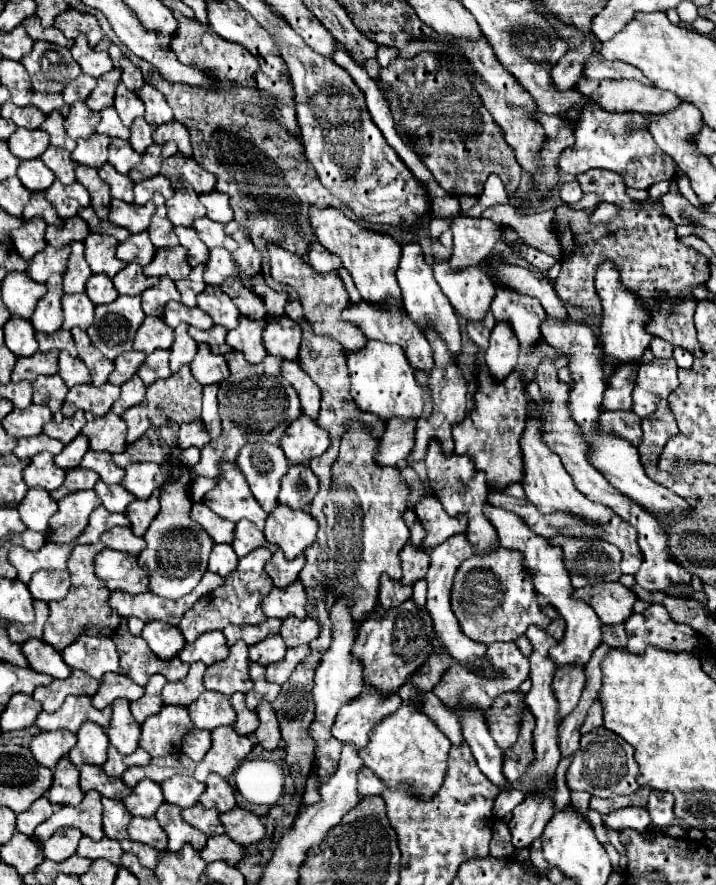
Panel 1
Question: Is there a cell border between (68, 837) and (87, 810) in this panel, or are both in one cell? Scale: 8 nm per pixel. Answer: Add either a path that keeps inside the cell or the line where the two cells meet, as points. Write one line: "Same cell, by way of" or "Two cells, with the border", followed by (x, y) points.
Two cells, with the border (41, 844), (44, 844), (46, 841), (48, 841), (48, 839), (58, 829), (63, 829), (64, 827), (75, 827), (83, 833), (83, 836)

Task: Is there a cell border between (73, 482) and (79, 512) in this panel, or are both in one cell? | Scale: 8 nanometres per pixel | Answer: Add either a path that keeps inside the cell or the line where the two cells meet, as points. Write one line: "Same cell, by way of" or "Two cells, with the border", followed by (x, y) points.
Two cells, with the border (57, 502), (60, 499), (62, 499), (62, 497), (68, 496), (70, 493), (75, 493), (76, 491), (93, 490)

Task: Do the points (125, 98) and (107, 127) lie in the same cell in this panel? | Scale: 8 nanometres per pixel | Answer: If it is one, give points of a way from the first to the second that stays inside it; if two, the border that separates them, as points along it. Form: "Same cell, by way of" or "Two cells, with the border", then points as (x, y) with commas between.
Two cells, with the border (113, 106), (116, 108), (116, 111), (118, 112), (118, 115), (120, 116), (122, 123), (124, 123), (126, 127), (130, 128)

